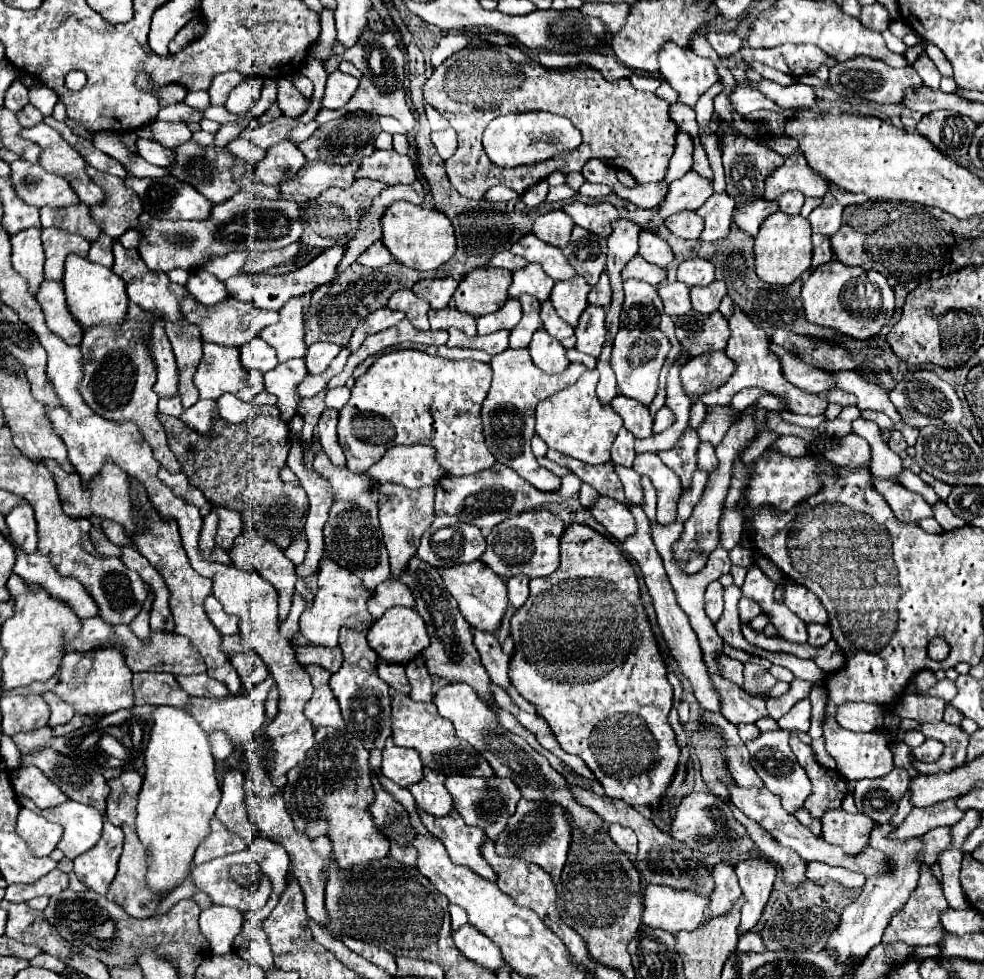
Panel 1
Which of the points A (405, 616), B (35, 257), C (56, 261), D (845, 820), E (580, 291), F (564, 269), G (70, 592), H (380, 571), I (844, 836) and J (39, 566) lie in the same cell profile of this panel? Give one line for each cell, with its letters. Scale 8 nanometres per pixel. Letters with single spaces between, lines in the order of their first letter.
A
B
C
D I
E
F
G J
H

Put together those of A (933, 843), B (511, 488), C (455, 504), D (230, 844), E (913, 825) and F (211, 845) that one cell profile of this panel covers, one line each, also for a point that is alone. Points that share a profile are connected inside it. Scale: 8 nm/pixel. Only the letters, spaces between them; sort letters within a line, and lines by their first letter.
A
B C
D F
E

